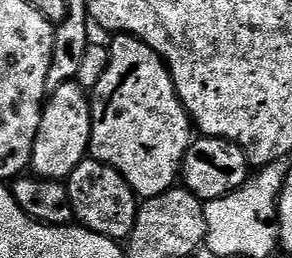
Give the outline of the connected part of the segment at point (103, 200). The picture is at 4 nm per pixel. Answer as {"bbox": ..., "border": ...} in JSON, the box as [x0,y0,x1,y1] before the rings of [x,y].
{"bbox":[68,158,140,242],"border":[[[93,158],[82,160],[80,166],[76,166],[76,170],[72,170],[68,187],[72,210],[74,211],[74,220],[81,227],[87,228],[89,232],[106,236],[109,240],[119,242],[125,241],[132,234],[132,226],[138,217],[140,200],[139,197],[134,195],[132,186],[128,186],[128,182],[112,166]]]}

